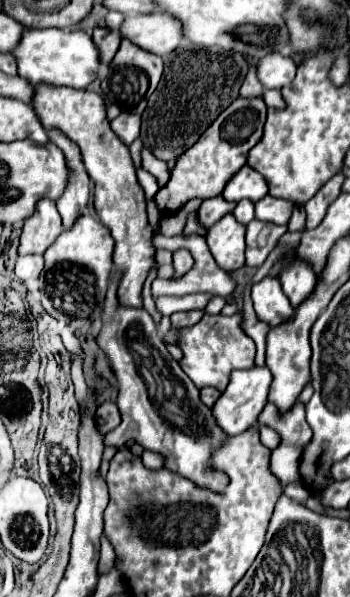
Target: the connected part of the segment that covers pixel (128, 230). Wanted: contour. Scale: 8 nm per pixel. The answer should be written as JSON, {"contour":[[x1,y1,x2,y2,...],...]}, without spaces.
{"contour":[[36,85,36,95,32,101,36,115,46,129,58,127,72,139,80,151,82,161,90,179,94,181,94,207,100,221,110,229,114,239,114,265,122,271,122,281,118,289,120,303,126,307,142,307,142,285,154,261,152,229,146,219,146,199,144,189,136,179,136,169,130,159,128,147,116,137,106,119,106,105,98,93,78,91,70,87,46,87]]}

